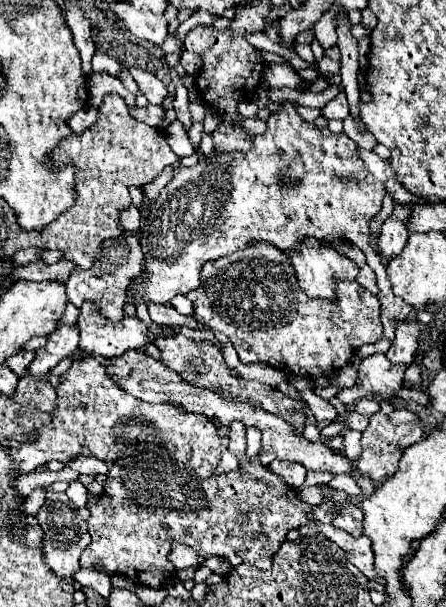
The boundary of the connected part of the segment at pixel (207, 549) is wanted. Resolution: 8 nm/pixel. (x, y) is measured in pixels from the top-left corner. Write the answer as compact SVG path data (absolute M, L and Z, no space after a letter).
M241 422L231 424L229 440L228 450L237 455L241 466L223 476L199 478L195 470L189 470L185 464L159 464L151 454L117 460L107 478L105 492L95 498L95 504L87 504L91 512L91 518L87 520L91 544L81 554L81 568L99 566L111 576L123 574L135 584L159 590L169 578L175 578L175 568L169 566L167 560L167 542L177 540L185 546L191 546L201 564L209 556L219 556L231 566L249 562L261 570L267 570L273 554L277 554L281 544L287 540L287 532L303 526L309 520L307 514L313 510L313 506L299 500L297 490L287 486L269 468L265 470L257 460L253 464L249 462L245 456L245 426Z

